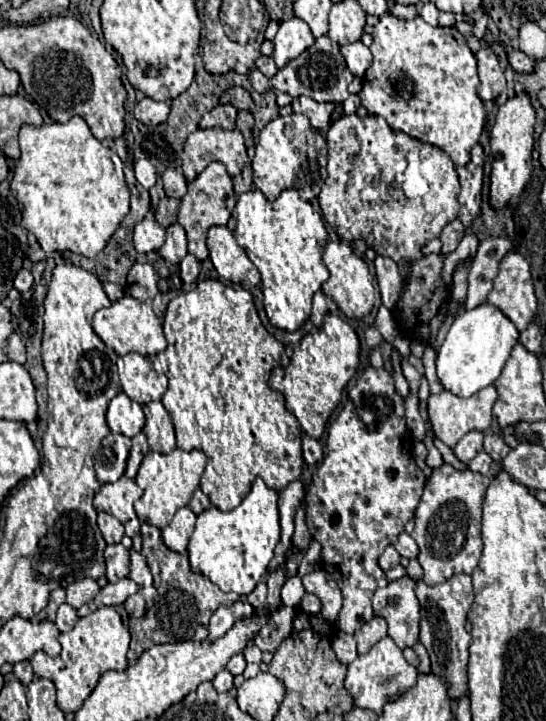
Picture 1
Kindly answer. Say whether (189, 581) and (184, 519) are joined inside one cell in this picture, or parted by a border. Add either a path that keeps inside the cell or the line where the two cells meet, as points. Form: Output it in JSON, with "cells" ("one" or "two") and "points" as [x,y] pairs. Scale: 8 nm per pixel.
{"cells":"two","points":[[161,529],[161,536],[163,542],[165,543],[165,546],[169,548],[169,550],[172,550],[173,552],[179,552],[179,554],[188,554]]}

